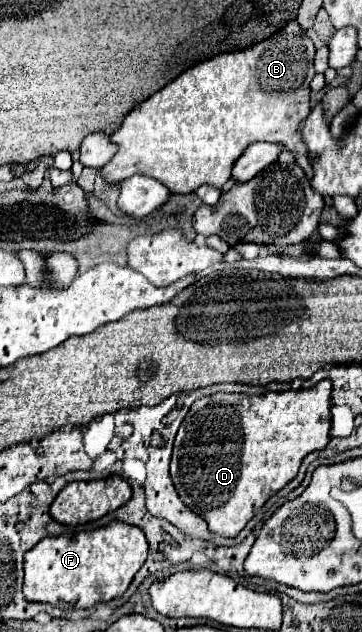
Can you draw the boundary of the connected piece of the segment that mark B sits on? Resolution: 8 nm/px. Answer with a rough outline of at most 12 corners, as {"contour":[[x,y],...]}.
{"contour":[[291,21],[139,103],[107,183],[221,187],[257,141],[303,137],[315,47]]}

